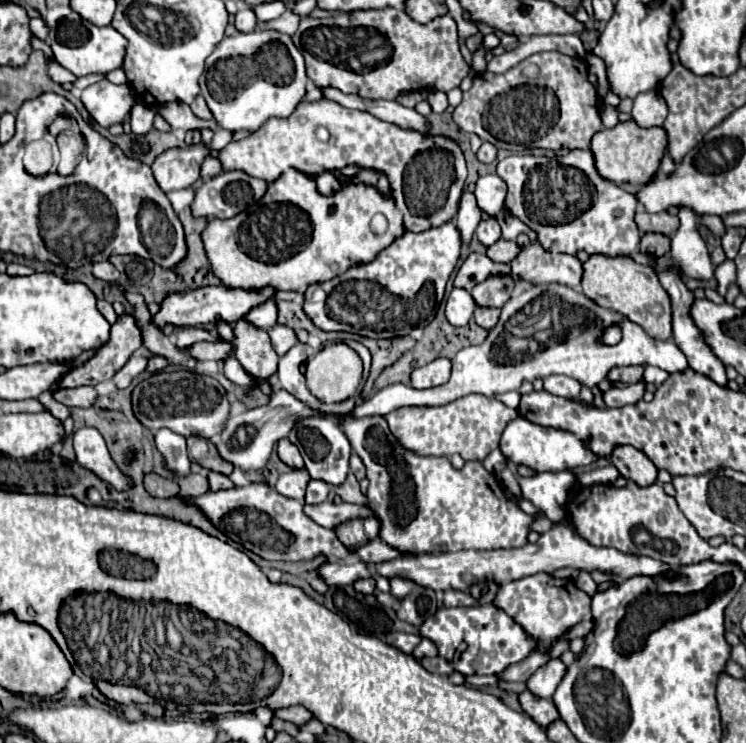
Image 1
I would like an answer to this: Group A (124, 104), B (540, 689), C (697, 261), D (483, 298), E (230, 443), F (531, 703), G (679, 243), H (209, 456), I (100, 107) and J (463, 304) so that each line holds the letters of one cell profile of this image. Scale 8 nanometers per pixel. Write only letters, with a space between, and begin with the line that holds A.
A I
B
C G
D
E
F
H
J

